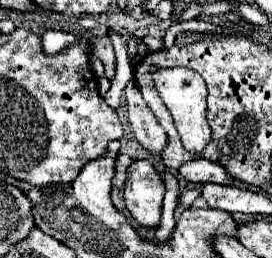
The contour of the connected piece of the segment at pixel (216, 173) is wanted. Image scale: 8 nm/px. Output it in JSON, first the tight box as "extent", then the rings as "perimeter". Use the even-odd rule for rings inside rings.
{"extent":[179,160,233,186],"perimeter":[[[191,160],[179,168],[179,174],[187,182],[217,182],[223,186],[233,186],[233,178],[227,176],[227,170],[211,160]]]}

